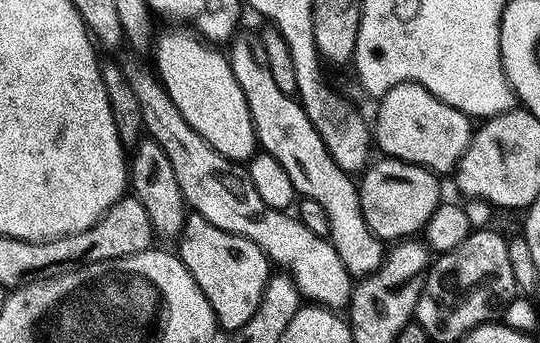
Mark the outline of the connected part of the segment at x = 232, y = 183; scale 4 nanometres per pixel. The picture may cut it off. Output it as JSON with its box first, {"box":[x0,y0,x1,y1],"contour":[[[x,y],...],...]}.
{"box":[120,55,352,309],"contour":[[[127,55],[120,60],[122,73],[124,78],[128,78],[128,86],[132,86],[136,94],[136,102],[140,102],[140,114],[145,131],[151,139],[160,142],[160,146],[164,146],[164,154],[168,154],[168,159],[172,162],[172,171],[176,173],[176,179],[180,181],[180,190],[184,194],[187,205],[197,215],[212,222],[212,226],[220,226],[220,230],[247,236],[252,242],[256,242],[256,246],[260,246],[260,250],[266,257],[277,267],[279,264],[282,267],[279,269],[285,270],[294,279],[294,285],[298,288],[303,301],[321,304],[324,308],[345,309],[350,303],[352,277],[350,271],[344,266],[344,262],[340,262],[340,254],[336,254],[334,245],[329,239],[312,234],[308,226],[299,222],[297,215],[265,205],[260,200],[260,195],[257,194],[247,173],[242,170],[238,172],[239,165],[235,161],[224,158],[224,154],[217,152],[204,138],[200,138],[200,134],[196,134],[196,130],[192,130],[192,126],[188,126],[184,114],[176,110],[176,102],[172,102],[172,98],[166,93],[166,88],[151,65],[149,63],[146,65],[144,62],[146,60],[141,55]]]}

